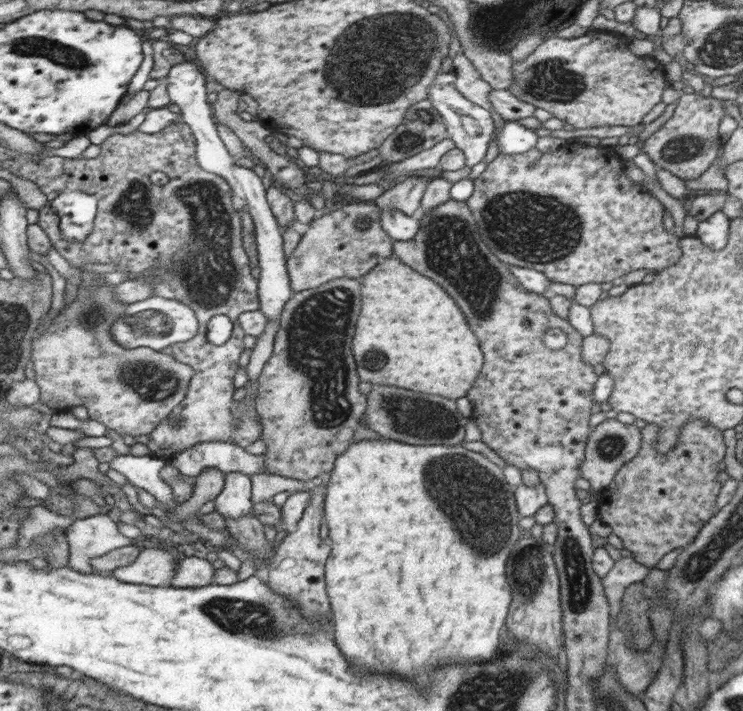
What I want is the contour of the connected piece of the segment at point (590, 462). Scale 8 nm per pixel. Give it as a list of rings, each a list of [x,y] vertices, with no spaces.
[[[614,418],[606,419],[591,430],[585,446],[585,458],[580,466],[580,476],[590,482],[593,493],[605,489],[622,468],[624,463],[632,460],[641,447],[641,429],[634,424],[622,424]]]

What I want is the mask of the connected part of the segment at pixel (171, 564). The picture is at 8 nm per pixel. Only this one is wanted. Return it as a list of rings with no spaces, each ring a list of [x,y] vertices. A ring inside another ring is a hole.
[[[146,548],[129,566],[116,568],[110,575],[120,582],[148,586],[168,586],[176,573],[180,554],[164,548]]]

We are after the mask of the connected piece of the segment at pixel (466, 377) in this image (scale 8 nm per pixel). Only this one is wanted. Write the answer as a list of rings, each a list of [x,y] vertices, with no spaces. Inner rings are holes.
[[[396,256],[388,257],[362,278],[362,312],[356,322],[352,352],[360,380],[372,384],[392,384],[414,392],[426,392],[456,400],[466,396],[483,366],[483,353],[478,340],[468,330],[464,314],[456,302],[430,278],[418,274]]]

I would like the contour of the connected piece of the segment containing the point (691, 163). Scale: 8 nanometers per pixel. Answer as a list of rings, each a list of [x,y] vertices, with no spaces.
[[[693,93],[682,95],[677,104],[672,117],[642,142],[642,151],[662,170],[668,170],[684,180],[698,178],[720,154],[722,142],[719,126],[724,116],[722,102],[711,97],[696,96]]]

